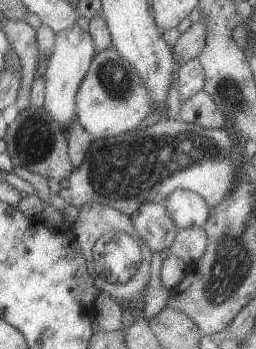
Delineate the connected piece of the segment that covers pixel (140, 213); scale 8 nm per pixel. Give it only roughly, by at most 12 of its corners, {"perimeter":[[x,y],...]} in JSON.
{"perimeter":[[160,202],[130,215],[151,252],[167,252],[176,225]]}

